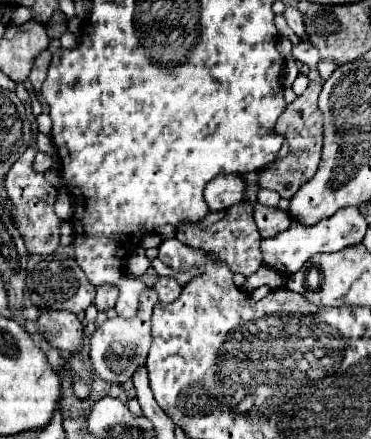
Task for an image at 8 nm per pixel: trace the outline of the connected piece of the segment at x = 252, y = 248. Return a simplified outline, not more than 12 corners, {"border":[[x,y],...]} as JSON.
{"border":[[241,202],[209,228],[181,226],[175,236],[217,254],[233,272],[261,264],[253,206]]}

